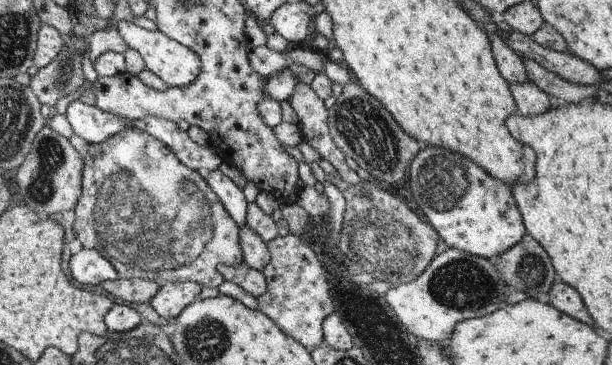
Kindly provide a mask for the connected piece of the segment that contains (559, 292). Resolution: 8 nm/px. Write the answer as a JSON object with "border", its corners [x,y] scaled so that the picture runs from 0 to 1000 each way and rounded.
{"border":[[[922,770],[904,775],[897,795],[895,816],[899,816],[897,830],[908,849],[915,849],[915,855],[922,855],[922,860],[928,860],[935,871],[944,871],[944,877],[951,877],[961,893],[972,896],[972,882],[961,860],[951,814],[938,795],[936,784],[925,778]]]}

